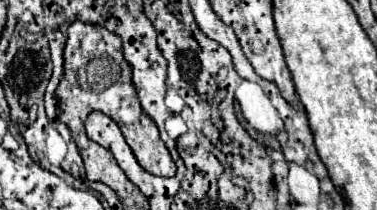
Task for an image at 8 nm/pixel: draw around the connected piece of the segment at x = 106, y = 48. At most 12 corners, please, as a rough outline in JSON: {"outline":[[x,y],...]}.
{"outline":[[74,21],[58,119],[82,143],[84,119],[114,119],[138,163],[176,165],[142,113],[122,41]]}

